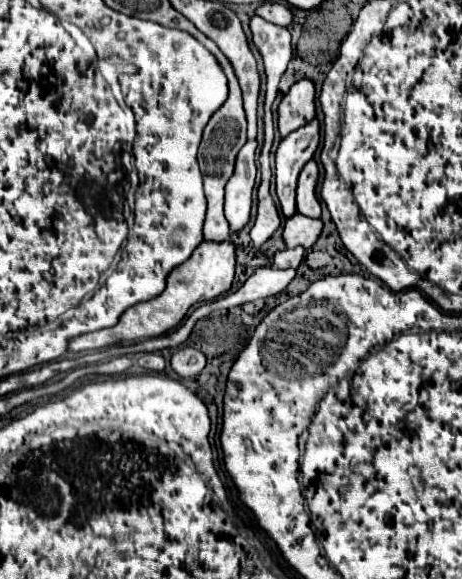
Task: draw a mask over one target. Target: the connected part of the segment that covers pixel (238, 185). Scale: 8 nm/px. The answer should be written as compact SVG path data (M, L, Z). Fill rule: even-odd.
M257 140L245 143L237 154L235 172L225 186L225 218L229 220L231 232L241 230L249 222L257 175L256 150Z

